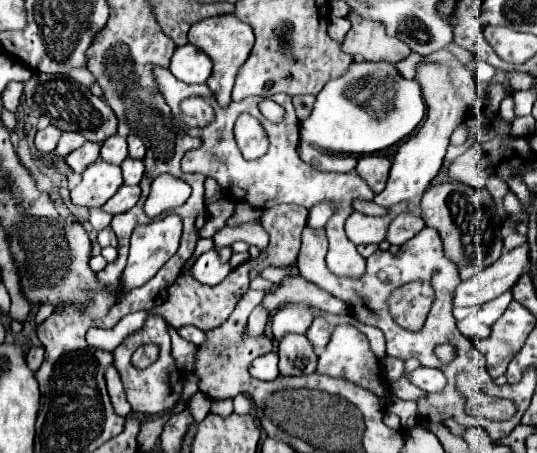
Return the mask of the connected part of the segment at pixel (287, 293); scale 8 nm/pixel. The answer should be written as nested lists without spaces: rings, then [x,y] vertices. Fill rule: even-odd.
[[[292,275],[284,277],[276,291],[266,293],[262,303],[268,311],[274,311],[282,307],[284,303],[304,303],[304,305],[314,305],[332,315],[348,313],[348,307],[340,299],[334,299],[330,293],[324,293],[310,281],[304,281],[302,277],[292,277]]]

